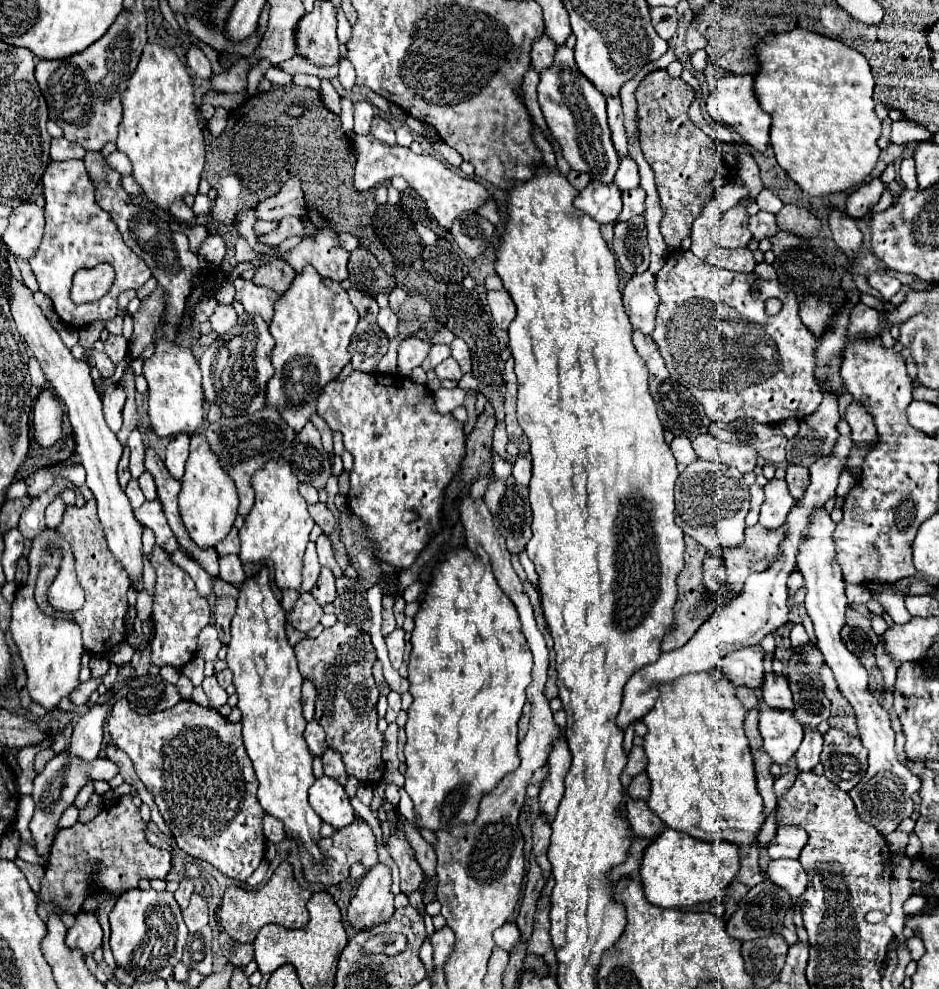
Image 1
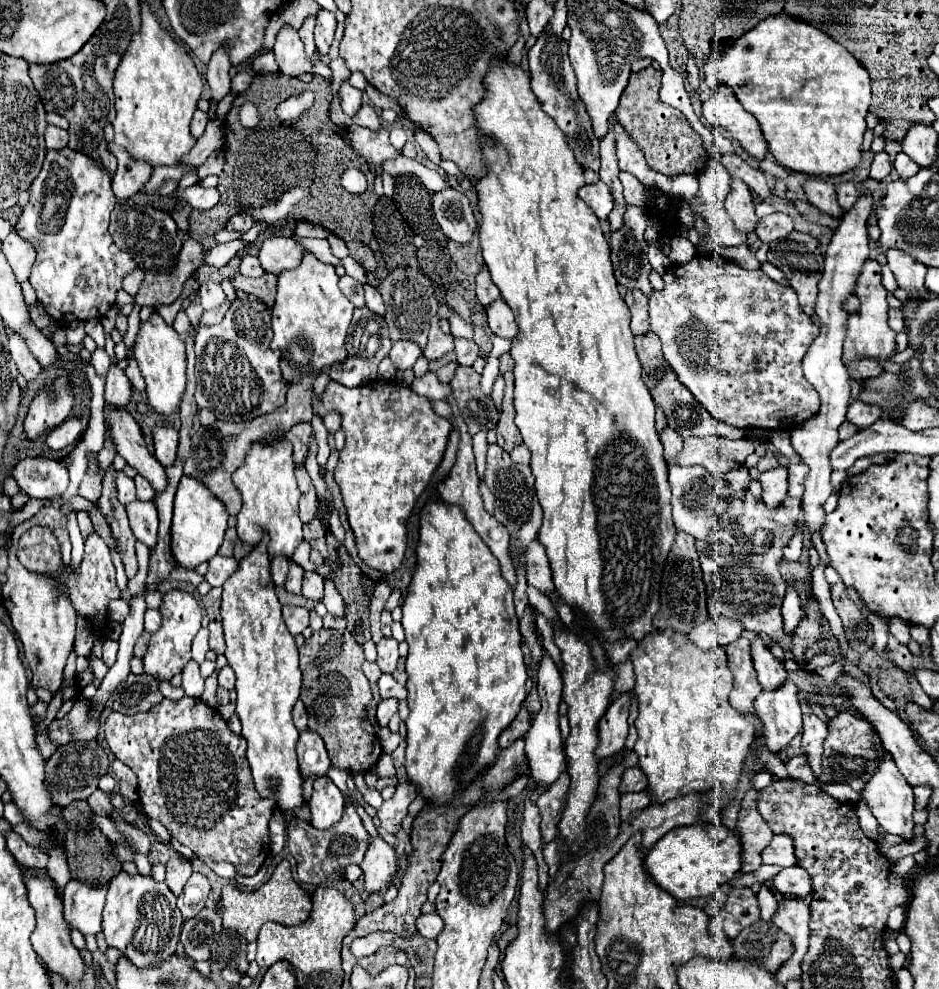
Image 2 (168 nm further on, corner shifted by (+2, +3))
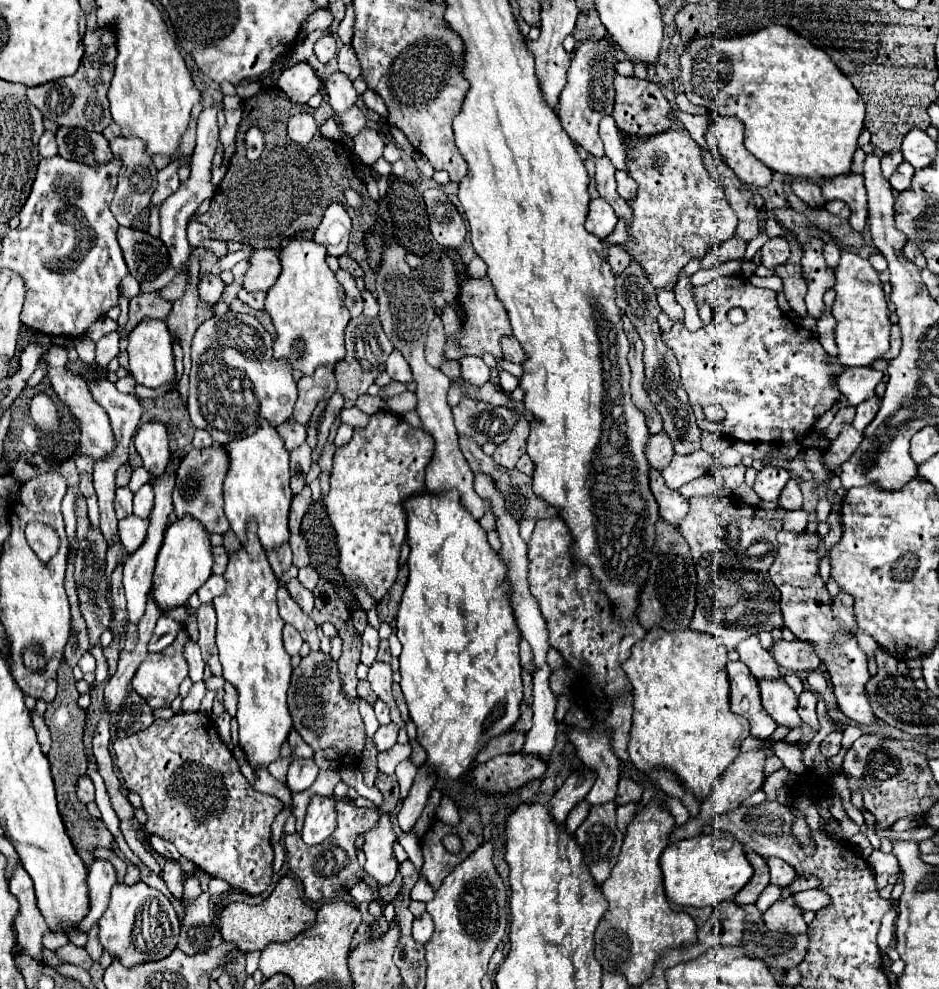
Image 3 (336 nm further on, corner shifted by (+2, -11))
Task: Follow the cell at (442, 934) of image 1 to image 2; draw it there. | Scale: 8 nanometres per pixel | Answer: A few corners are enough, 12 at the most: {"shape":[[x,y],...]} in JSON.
{"shape":[[421,914],[417,932],[435,940],[443,922],[439,914]]}

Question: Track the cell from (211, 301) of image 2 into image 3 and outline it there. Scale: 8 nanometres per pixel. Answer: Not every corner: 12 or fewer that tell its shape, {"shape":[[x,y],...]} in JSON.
{"shape":[[211,272],[201,274],[199,296],[215,306],[223,294],[223,280]]}

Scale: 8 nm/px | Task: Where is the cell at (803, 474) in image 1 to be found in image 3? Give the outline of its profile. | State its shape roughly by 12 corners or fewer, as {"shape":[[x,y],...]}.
{"shape":[[795,478],[781,490],[785,510],[801,508],[803,496]]}

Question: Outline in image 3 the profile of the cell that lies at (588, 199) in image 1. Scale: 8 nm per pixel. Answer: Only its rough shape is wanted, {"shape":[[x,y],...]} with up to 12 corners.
{"shape":[[603,198],[591,200],[585,228],[605,238],[617,214]]}

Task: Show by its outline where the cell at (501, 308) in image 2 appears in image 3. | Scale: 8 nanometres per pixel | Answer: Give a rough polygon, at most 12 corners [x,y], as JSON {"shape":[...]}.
{"shape":[[515,338],[501,340],[503,358],[523,364],[525,352]]}

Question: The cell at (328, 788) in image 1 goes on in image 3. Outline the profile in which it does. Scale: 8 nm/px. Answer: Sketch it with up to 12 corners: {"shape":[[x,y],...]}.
{"shape":[[311,796],[301,838],[325,842],[335,828],[335,806]]}

